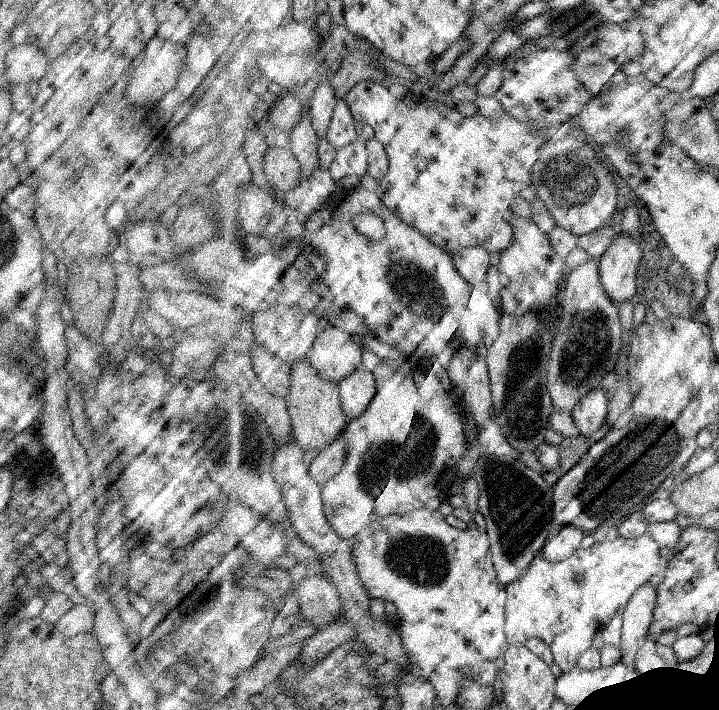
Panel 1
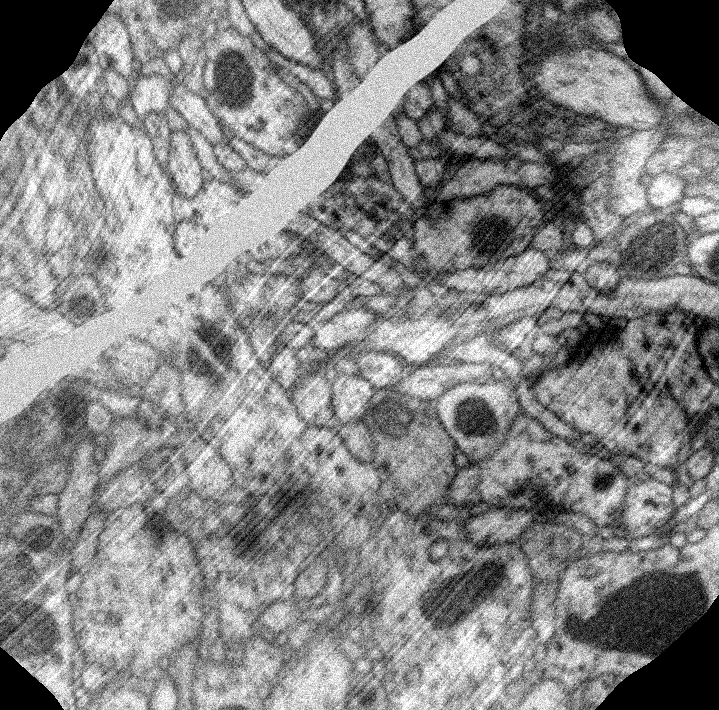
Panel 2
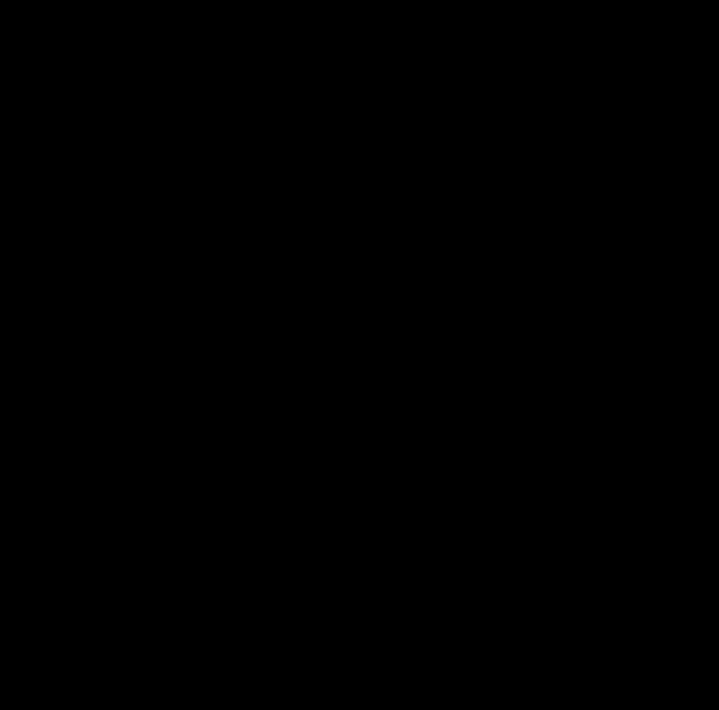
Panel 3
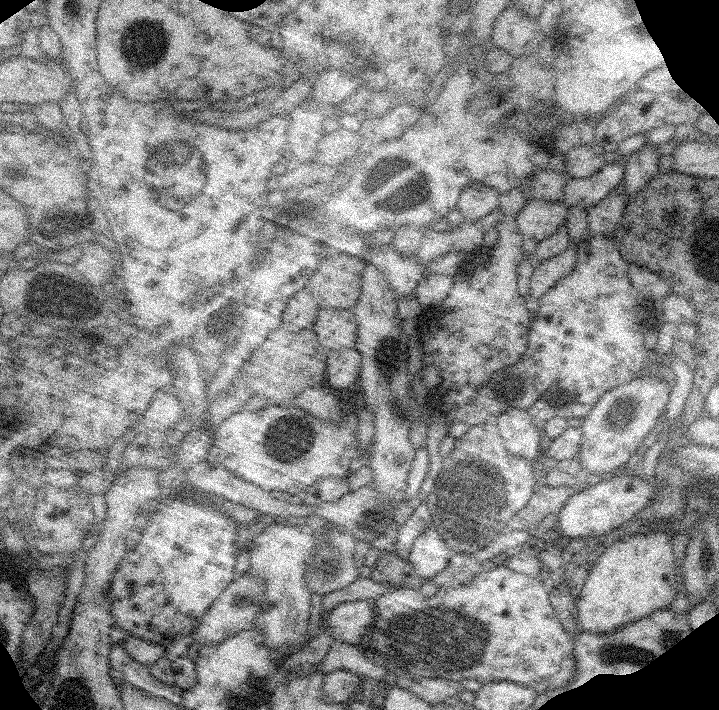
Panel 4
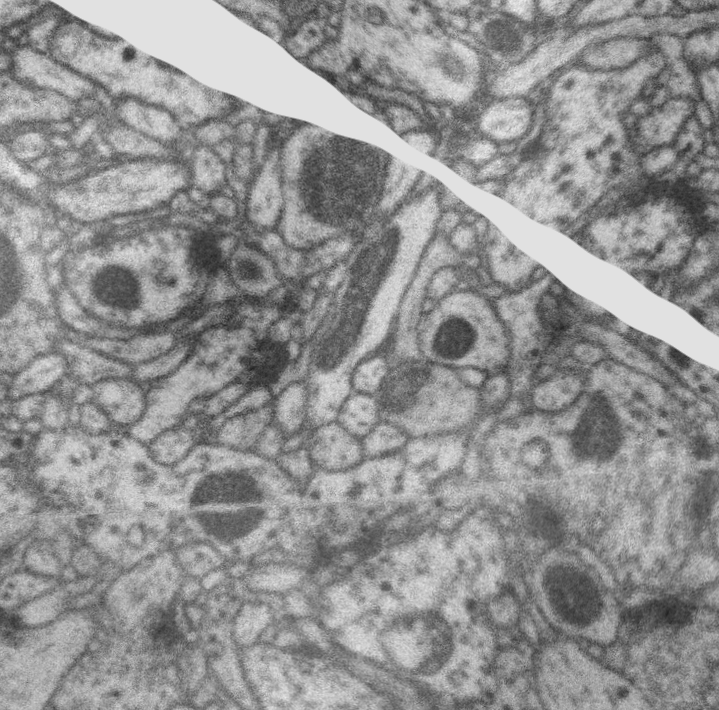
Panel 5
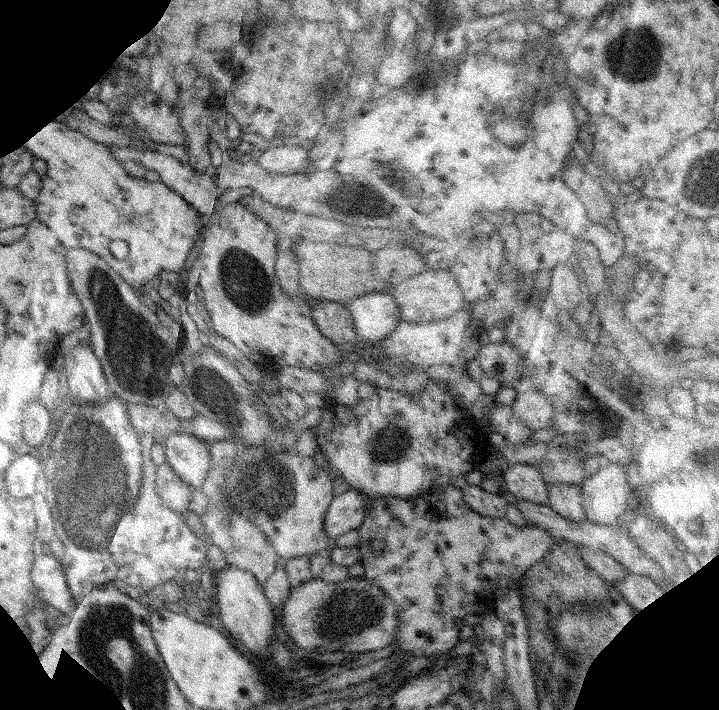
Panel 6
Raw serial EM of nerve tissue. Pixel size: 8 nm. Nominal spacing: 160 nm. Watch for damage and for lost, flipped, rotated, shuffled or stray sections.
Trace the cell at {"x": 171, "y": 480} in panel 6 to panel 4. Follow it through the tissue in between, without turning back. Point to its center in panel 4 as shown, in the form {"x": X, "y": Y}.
{"x": 462, "y": 571}

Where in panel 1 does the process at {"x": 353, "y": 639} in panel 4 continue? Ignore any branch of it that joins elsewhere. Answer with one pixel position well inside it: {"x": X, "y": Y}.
{"x": 565, "y": 541}

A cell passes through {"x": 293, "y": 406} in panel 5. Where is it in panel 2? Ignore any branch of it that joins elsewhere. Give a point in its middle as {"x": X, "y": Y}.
{"x": 341, "y": 331}

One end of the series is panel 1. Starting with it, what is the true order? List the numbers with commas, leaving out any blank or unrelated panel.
1, 6, 4, 5, 2

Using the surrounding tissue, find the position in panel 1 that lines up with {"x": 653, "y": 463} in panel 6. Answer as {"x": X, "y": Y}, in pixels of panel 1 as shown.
{"x": 259, "y": 45}

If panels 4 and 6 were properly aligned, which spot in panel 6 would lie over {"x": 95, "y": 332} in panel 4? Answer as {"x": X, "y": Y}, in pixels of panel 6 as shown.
{"x": 342, "y": 87}

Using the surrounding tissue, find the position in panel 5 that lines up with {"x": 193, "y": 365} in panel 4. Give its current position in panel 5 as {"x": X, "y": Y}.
{"x": 495, "y": 444}

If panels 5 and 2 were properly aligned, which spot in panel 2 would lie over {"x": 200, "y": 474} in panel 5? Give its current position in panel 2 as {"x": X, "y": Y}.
{"x": 210, "y": 308}

